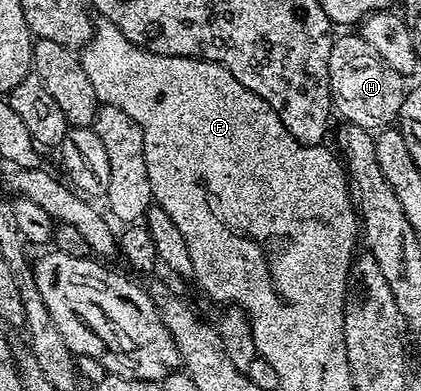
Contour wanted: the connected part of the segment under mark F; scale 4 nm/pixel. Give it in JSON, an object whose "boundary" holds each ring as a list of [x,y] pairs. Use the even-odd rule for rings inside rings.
{"boundary":[[[110,21],[97,22],[92,39],[80,50],[82,66],[96,87],[99,102],[120,107],[127,115],[132,115],[144,131],[144,163],[148,163],[148,183],[152,183],[154,201],[161,209],[168,211],[168,219],[176,223],[184,243],[188,243],[188,255],[192,255],[193,280],[214,301],[227,301],[226,305],[242,309],[250,318],[251,335],[255,341],[266,341],[266,349],[274,349],[274,362],[284,363],[284,359],[294,359],[306,371],[316,371],[326,365],[332,371],[332,351],[330,341],[338,341],[338,309],[348,308],[348,282],[350,262],[354,259],[356,246],[360,241],[360,214],[352,200],[352,189],[348,184],[346,170],[339,158],[326,150],[325,144],[301,145],[280,123],[280,115],[268,107],[260,95],[248,91],[232,71],[228,71],[215,61],[204,61],[201,57],[165,57],[150,53],[132,44],[129,39]]]}

